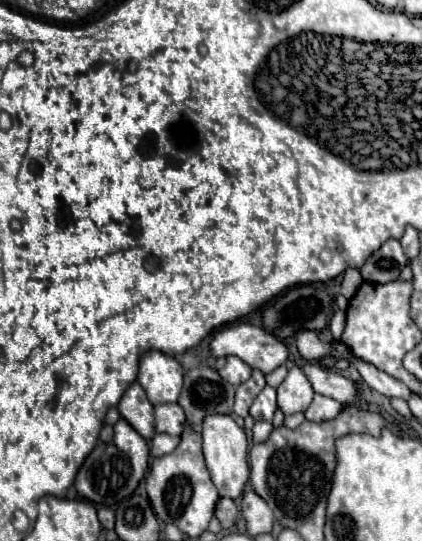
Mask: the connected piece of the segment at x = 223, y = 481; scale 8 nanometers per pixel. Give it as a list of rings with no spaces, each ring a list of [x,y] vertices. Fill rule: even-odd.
[[[211,414],[203,420],[203,454],[211,478],[221,496],[239,498],[249,482],[249,464],[247,464],[247,438],[243,428],[233,420],[231,414]]]

